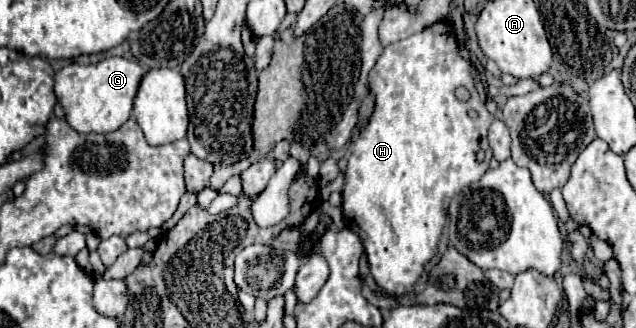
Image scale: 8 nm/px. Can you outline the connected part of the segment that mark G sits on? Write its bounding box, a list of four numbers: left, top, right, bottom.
[54,57,146,133]

